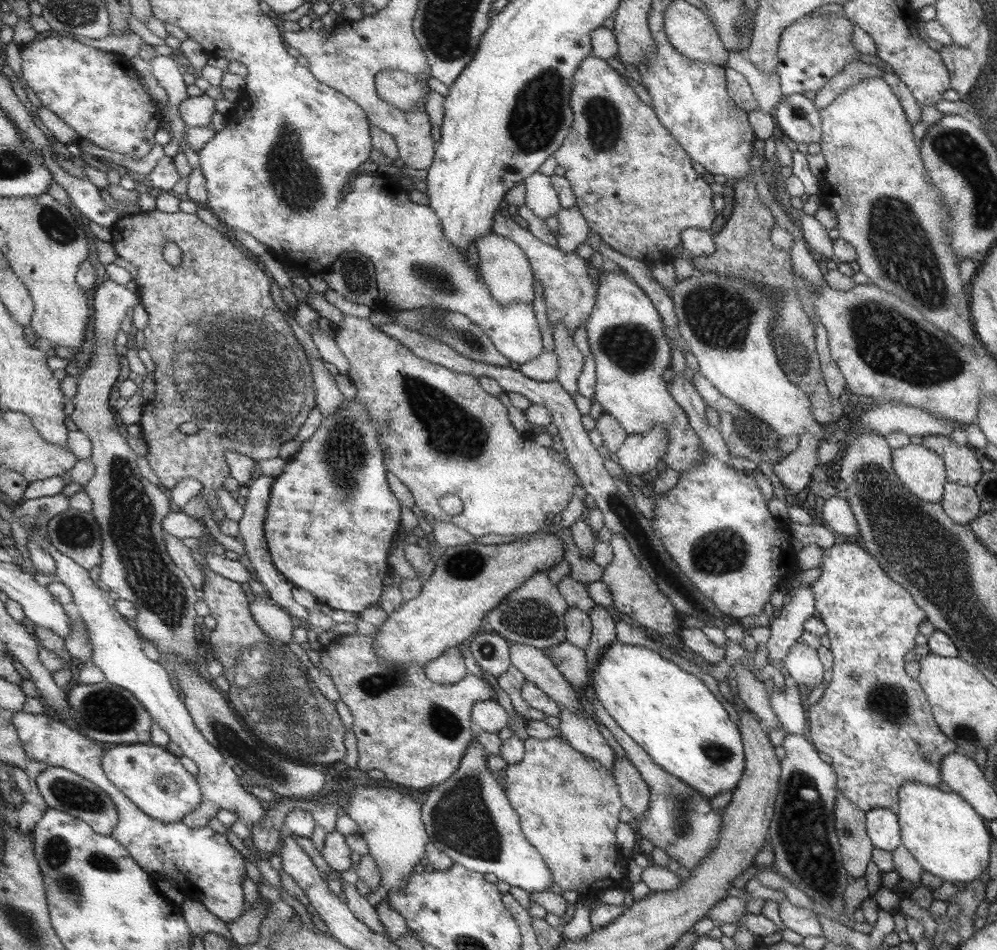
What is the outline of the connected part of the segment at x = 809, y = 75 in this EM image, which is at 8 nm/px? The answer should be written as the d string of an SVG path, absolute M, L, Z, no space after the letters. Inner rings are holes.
M830 14L798 20L782 33L780 42L780 64L777 74L782 94L802 95L804 92L818 92L839 75L846 66L860 61L862 54L852 46L852 25L846 18L828 18Z

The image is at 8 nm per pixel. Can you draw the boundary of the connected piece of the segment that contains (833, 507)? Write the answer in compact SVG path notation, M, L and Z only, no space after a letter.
M834 496L824 504L821 520L835 534L856 536L860 532L860 525L854 516L852 506L847 500Z

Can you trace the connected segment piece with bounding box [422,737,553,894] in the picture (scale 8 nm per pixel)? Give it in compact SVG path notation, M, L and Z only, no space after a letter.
M475 737L470 742L470 748L466 748L457 771L444 783L431 789L422 801L422 820L425 820L425 828L429 832L429 842L446 853L454 862L465 865L474 872L495 874L498 880L504 880L506 884L522 888L531 894L548 891L548 886L553 882L553 873L550 872L541 852L524 838L523 830L520 830L520 814L516 814L513 804L508 804L508 798L504 798L503 786L494 780L492 772L488 770L486 758L478 750L480 744L476 739Z

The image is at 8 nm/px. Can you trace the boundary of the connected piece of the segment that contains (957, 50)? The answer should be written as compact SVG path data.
M956 44L943 46L938 51L948 69L951 90L962 96L971 92L981 72L975 54L968 47Z

